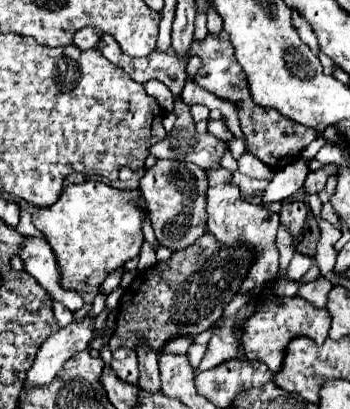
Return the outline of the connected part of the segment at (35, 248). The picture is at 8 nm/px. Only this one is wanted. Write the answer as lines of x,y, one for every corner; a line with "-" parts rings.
25,236
25,246
21,246
19,258
23,260
23,270
31,274
69,312
77,312
83,306
83,298
77,292
65,290
61,286
57,260
53,256
51,246
43,238

